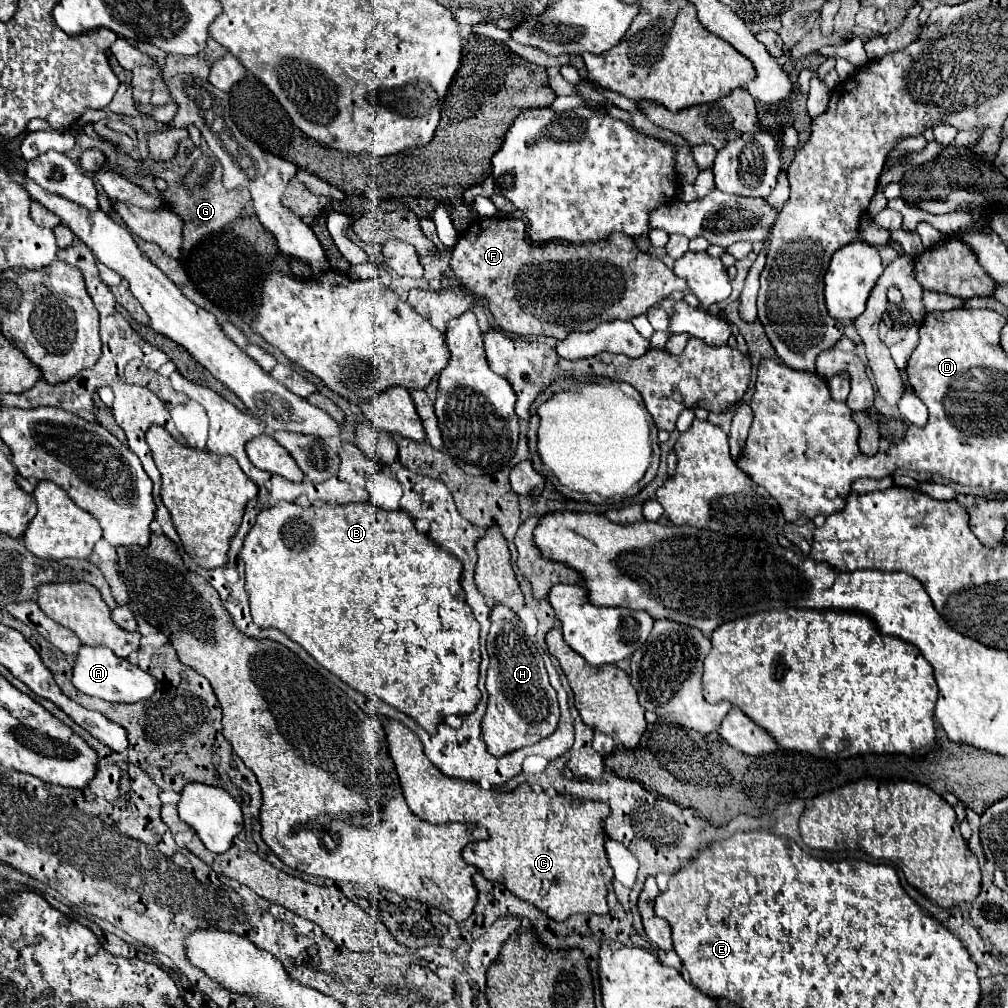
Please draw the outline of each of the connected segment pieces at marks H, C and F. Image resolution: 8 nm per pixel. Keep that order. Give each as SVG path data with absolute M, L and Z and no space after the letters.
M494 606L490 612L490 620L492 626L486 640L486 648L490 654L486 676L488 708L482 718L482 734L488 752L500 758L550 736L558 726L560 708L556 692L550 686L546 674L542 654L524 634L524 624L518 620L518 616L504 606Z
M390 720L386 724L386 736L390 744L392 760L396 762L396 772L402 784L402 792L408 808L422 820L432 824L446 822L464 822L476 824L490 832L488 842L476 842L474 846L464 848L462 856L468 864L476 866L480 874L490 882L500 882L516 898L534 904L548 918L562 922L574 914L608 914L606 894L608 884L612 882L612 868L604 852L604 818L610 816L610 806L606 802L580 800L572 796L554 796L548 798L544 792L534 792L528 784L520 784L512 792L482 790L478 784L468 780L456 780L442 774L424 754L420 738L400 722Z
M498 216L478 218L458 234L450 268L462 286L440 292L414 288L408 296L408 304L440 332L446 332L448 322L466 312L472 300L484 298L500 330L560 340L572 330L590 332L602 322L632 320L672 292L686 288L684 278L678 278L658 258L640 252L624 232L588 244L546 242L540 246L528 242L522 220Z

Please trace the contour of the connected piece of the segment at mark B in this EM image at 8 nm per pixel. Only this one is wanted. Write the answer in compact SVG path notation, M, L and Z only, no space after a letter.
M278 502L272 508L264 508L256 516L256 524L244 538L244 546L240 550L240 558L246 564L246 590L250 596L252 618L260 628L276 628L284 632L288 638L298 642L320 666L336 674L350 688L362 692L364 696L374 696L384 700L386 704L410 714L428 734L436 732L436 726L450 714L462 716L472 714L482 698L478 690L478 670L480 670L480 624L476 622L470 606L464 600L464 592L460 586L462 562L452 554L444 552L440 546L432 544L426 534L420 534L414 528L412 518L402 510L380 510L372 506L372 502L360 504L344 504L344 506L310 506L302 508L294 502Z

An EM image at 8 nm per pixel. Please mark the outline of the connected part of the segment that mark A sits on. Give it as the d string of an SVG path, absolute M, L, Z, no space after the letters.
M80 646L72 666L72 684L88 696L96 696L108 702L128 702L128 704L142 702L150 698L156 690L156 680L150 674L130 664L126 658L116 656L110 648L104 646Z

